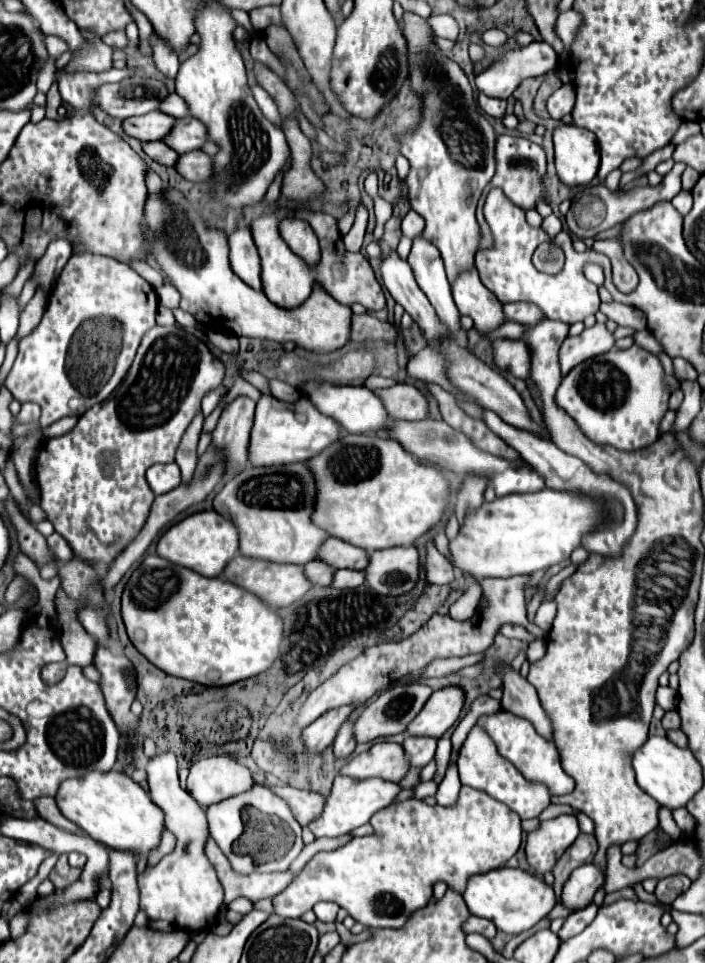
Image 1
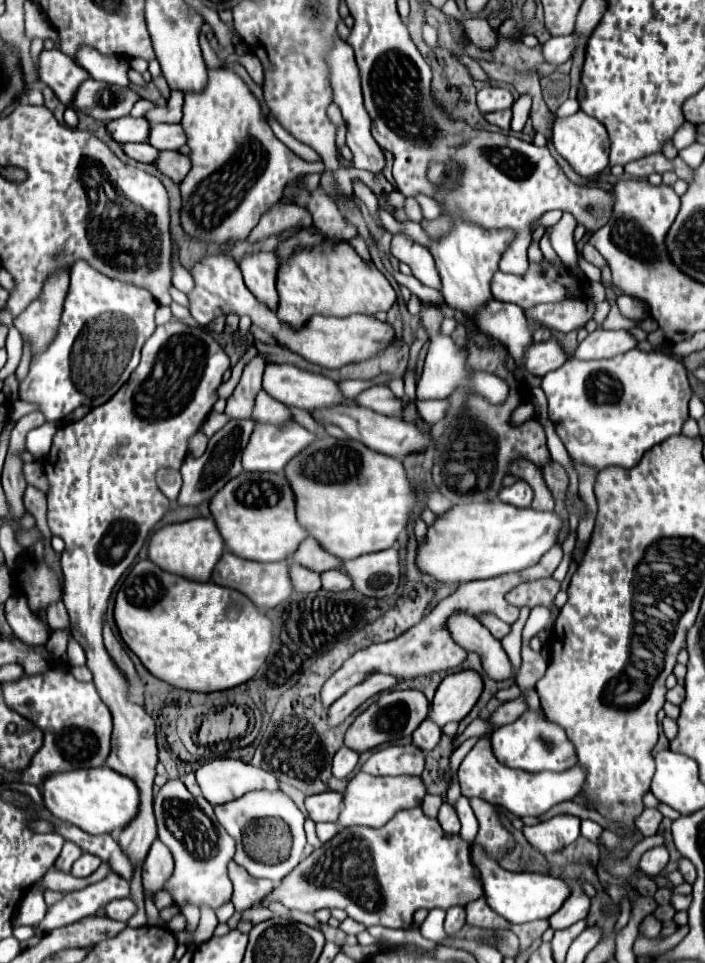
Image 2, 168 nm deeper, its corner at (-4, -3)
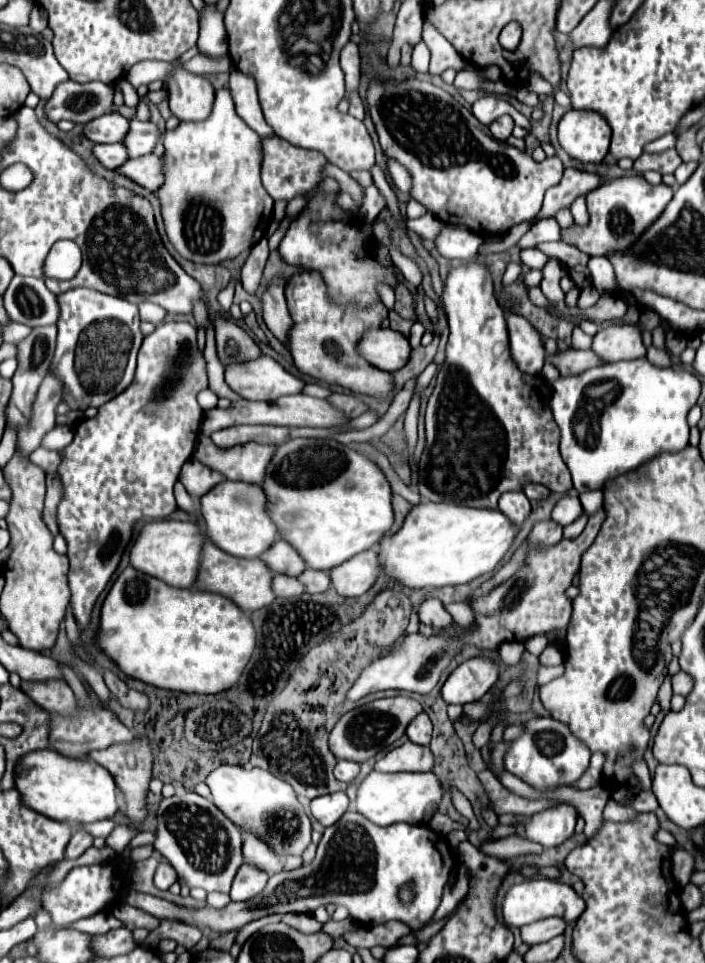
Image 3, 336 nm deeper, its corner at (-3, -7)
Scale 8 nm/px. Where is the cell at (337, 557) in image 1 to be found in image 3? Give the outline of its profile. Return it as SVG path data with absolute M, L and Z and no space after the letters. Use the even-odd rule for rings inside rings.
M278 539L270 551L262 555L262 561L274 571L274 573L284 573L298 577L300 573L306 571L306 561L298 555L298 551L284 539Z

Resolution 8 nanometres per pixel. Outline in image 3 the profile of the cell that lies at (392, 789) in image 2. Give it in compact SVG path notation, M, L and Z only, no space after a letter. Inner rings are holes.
M372 771L360 783L356 793L358 803L354 801L352 809L380 827L386 827L398 821L424 825L432 817L440 797L442 797L442 789L434 773L376 773Z

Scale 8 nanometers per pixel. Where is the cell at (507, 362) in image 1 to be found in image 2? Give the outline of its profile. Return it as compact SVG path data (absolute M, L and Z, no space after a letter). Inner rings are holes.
M555 339L551 341L541 341L541 343L533 343L527 353L525 353L525 367L527 371L531 371L533 375L547 375L553 369L559 369L565 361L567 361L567 351L563 349L563 345Z

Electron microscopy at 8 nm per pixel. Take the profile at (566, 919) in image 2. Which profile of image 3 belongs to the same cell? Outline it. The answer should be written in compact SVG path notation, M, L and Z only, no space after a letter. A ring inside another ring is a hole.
M548 917L548 919L542 919L542 921L534 921L530 925L524 925L520 931L522 931L524 943L536 945L536 943L550 941L556 935L562 935L566 925L568 923L562 917Z

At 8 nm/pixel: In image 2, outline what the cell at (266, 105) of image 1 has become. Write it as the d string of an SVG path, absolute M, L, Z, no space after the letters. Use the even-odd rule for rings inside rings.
M269 117L269 125L271 125L271 129L273 129L273 133L291 149L291 151L295 151L301 159L305 159L305 161L321 161L321 157L319 157L319 153L317 151L313 151L313 149L307 149L303 143L297 143L297 139L293 139L273 117Z

